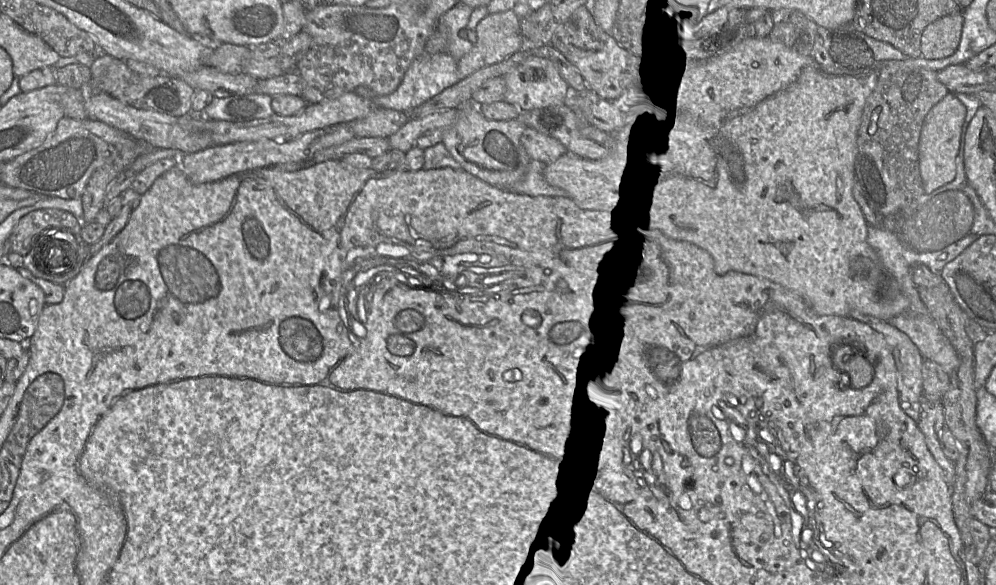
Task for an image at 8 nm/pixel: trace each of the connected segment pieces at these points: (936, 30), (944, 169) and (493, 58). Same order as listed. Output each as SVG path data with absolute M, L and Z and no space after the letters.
M960 11L928 25L921 37L921 57L944 59L953 55L961 40L963 22L963 12Z
M948 93L927 114L919 140L919 169L925 193L952 182L956 176L956 157L962 145L962 127L967 109L956 95Z
M512 11L498 12L484 18L477 25L476 33L477 41L471 51L457 61L459 81L524 48L520 21Z

